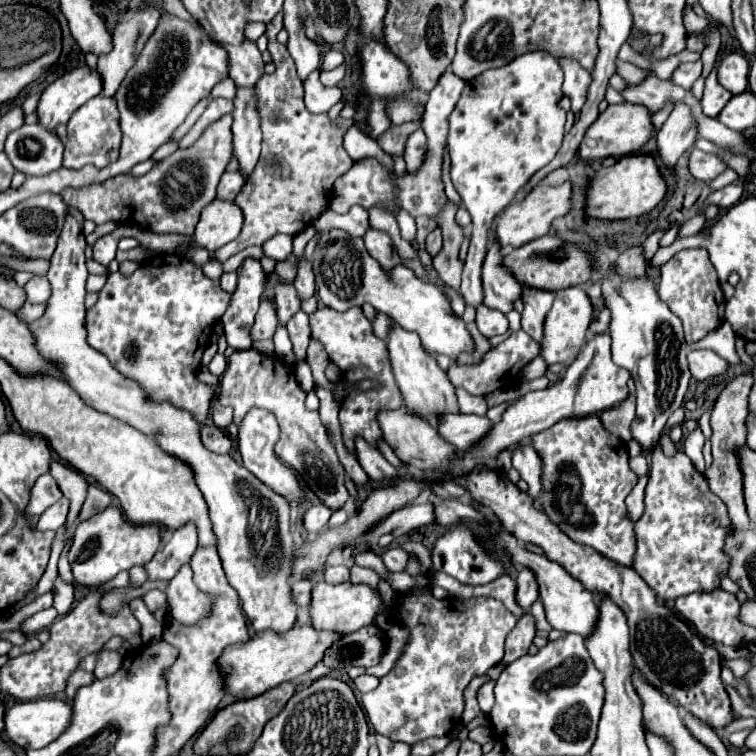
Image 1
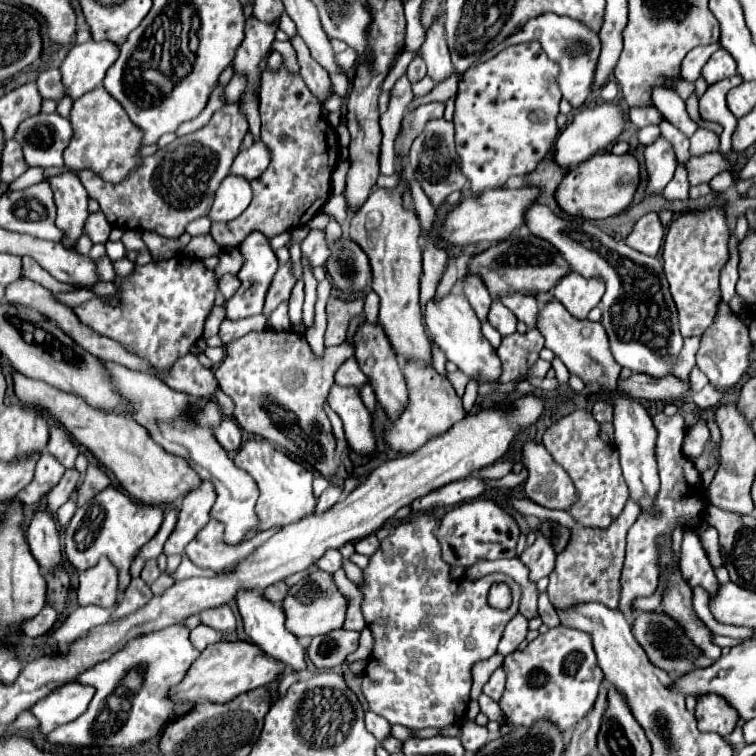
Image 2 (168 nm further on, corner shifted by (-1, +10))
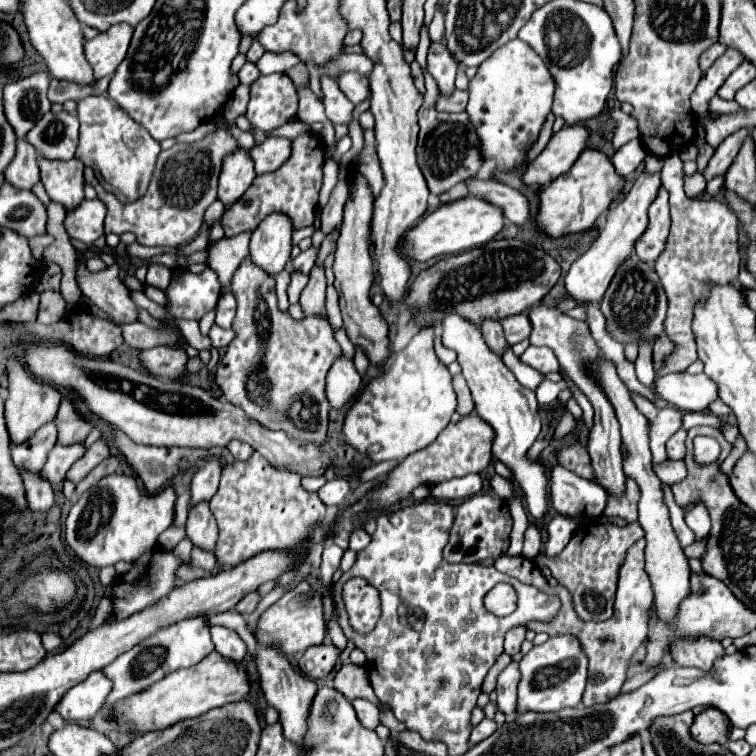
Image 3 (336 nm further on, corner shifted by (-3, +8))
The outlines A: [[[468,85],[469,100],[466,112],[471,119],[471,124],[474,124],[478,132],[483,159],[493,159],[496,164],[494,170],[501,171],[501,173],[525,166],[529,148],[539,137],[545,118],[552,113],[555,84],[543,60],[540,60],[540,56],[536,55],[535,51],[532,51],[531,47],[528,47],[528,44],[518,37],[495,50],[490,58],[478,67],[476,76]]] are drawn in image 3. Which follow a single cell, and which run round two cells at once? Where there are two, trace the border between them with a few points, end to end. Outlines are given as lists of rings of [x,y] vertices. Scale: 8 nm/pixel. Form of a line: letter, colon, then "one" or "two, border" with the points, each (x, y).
A: one

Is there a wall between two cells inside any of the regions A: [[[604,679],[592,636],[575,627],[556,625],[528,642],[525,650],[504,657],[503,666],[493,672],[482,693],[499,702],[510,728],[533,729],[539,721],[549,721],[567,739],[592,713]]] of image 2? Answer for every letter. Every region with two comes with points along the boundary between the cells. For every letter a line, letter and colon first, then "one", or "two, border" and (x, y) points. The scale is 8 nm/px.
A: two, border (502, 667), (505, 683), (498, 701)

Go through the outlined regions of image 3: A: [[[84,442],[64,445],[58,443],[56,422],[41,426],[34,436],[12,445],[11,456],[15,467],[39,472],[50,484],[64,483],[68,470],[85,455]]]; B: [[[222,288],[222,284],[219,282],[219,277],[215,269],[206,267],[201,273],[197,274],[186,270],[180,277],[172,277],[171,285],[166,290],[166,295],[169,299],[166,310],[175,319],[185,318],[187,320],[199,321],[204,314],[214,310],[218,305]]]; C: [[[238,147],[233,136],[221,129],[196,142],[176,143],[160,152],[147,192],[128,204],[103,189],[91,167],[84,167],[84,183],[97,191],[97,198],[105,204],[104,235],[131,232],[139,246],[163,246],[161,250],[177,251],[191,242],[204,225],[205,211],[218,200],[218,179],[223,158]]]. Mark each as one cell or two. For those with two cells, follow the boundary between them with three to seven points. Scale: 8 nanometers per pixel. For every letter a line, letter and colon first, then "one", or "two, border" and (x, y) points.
A: two, border (57, 442), (48, 451), (46, 462), (41, 470)
B: one
C: one

